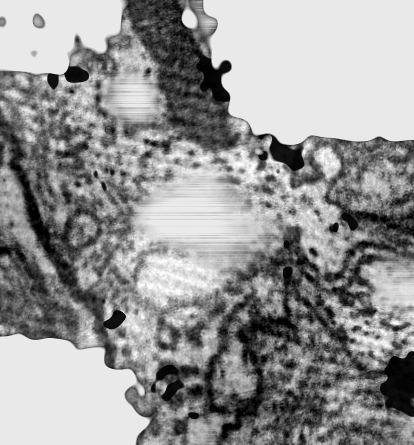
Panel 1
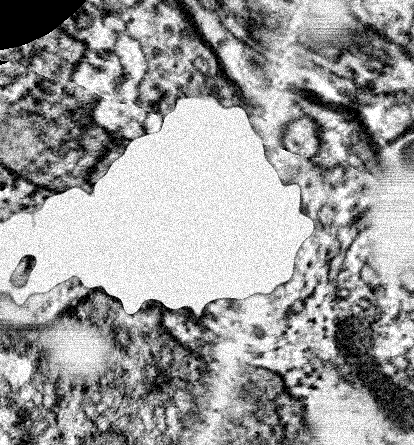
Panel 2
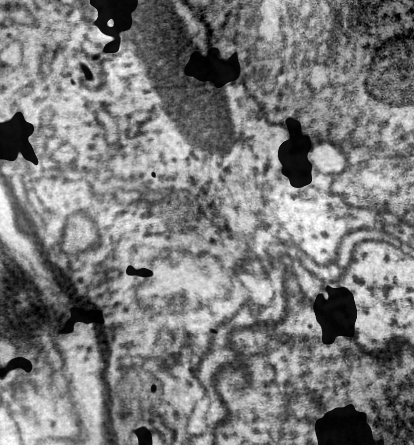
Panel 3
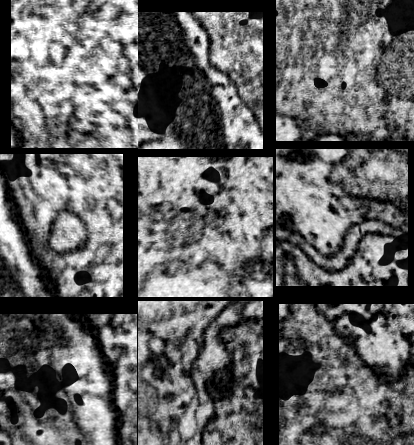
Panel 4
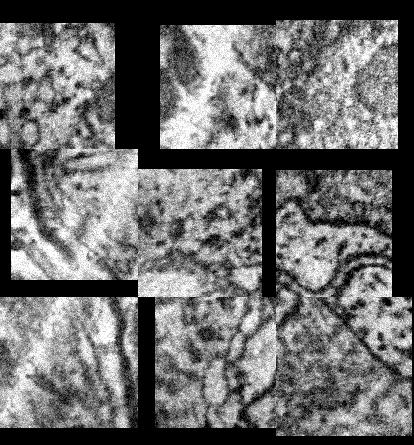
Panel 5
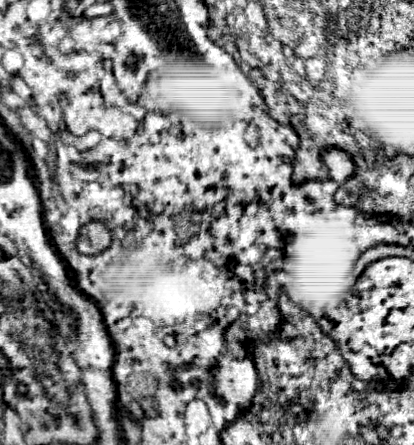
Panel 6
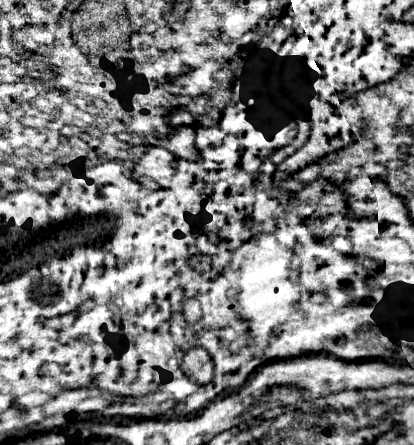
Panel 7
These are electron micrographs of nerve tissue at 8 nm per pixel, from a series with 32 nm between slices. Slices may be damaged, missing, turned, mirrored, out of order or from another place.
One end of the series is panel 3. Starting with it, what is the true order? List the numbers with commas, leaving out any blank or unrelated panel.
3, 4, 1, 6, 7, 5, 2

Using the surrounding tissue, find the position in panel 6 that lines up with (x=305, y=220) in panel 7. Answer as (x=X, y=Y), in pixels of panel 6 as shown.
(x=244, y=316)

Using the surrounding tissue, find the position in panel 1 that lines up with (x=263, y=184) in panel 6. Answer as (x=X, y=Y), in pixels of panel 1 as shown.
(x=266, y=187)

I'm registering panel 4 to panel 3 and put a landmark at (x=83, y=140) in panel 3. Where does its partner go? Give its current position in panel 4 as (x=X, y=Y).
(x=111, y=141)

